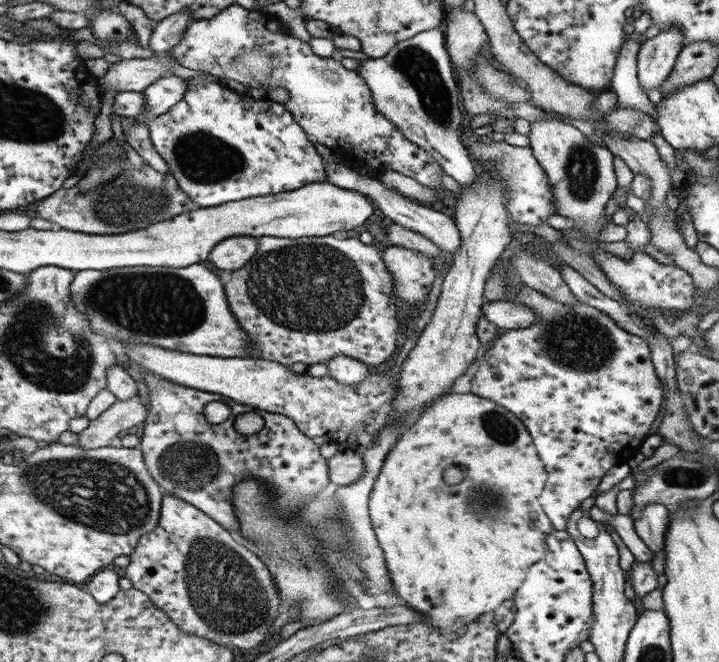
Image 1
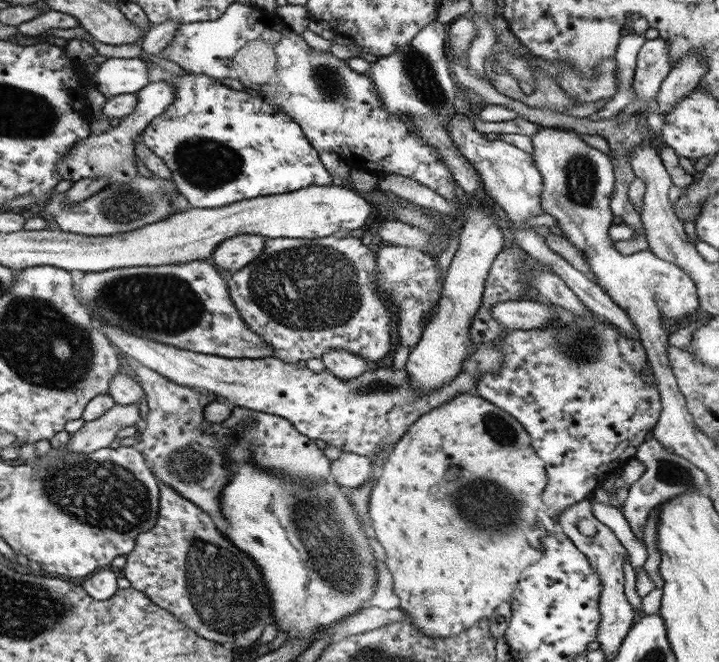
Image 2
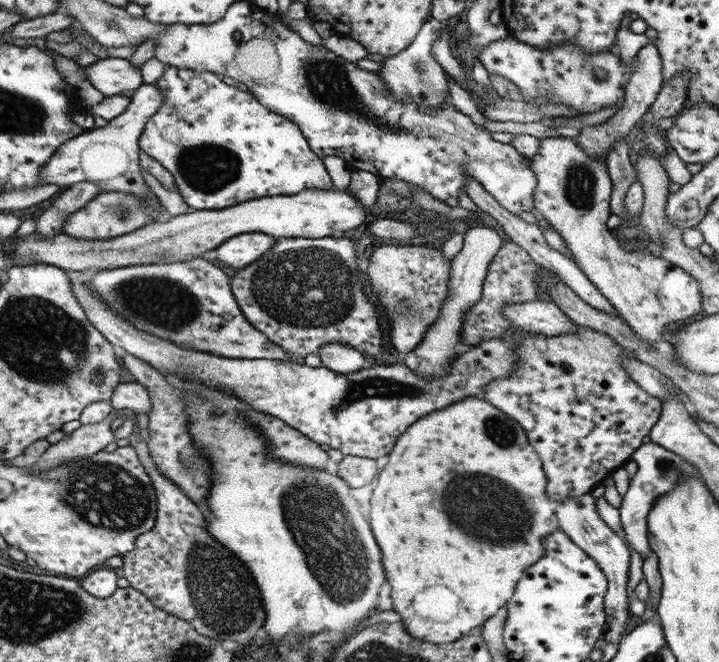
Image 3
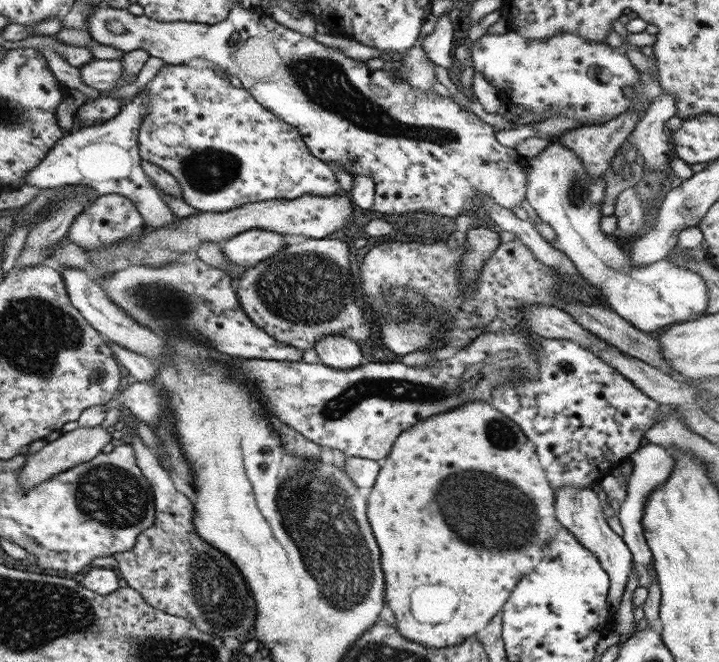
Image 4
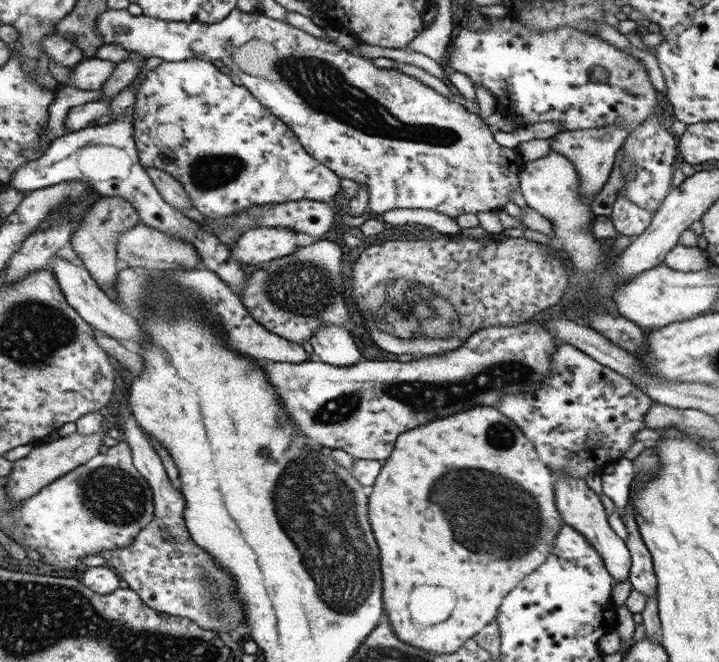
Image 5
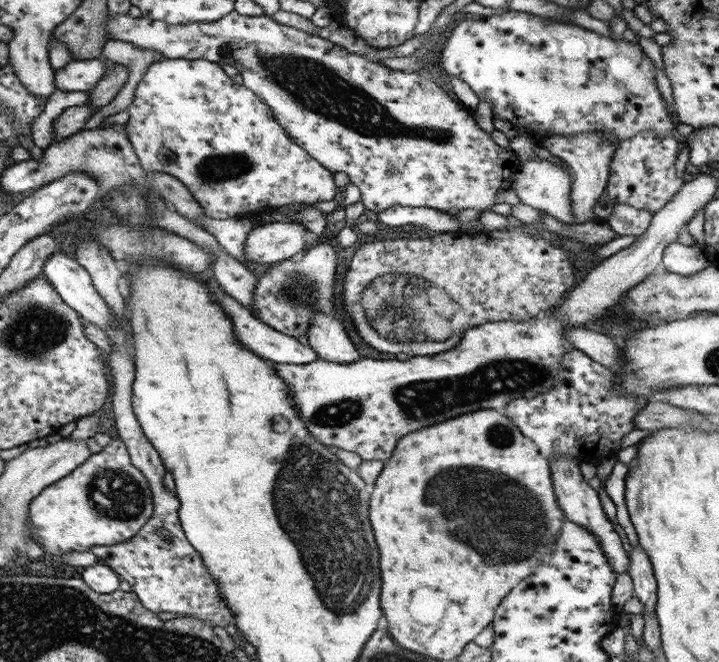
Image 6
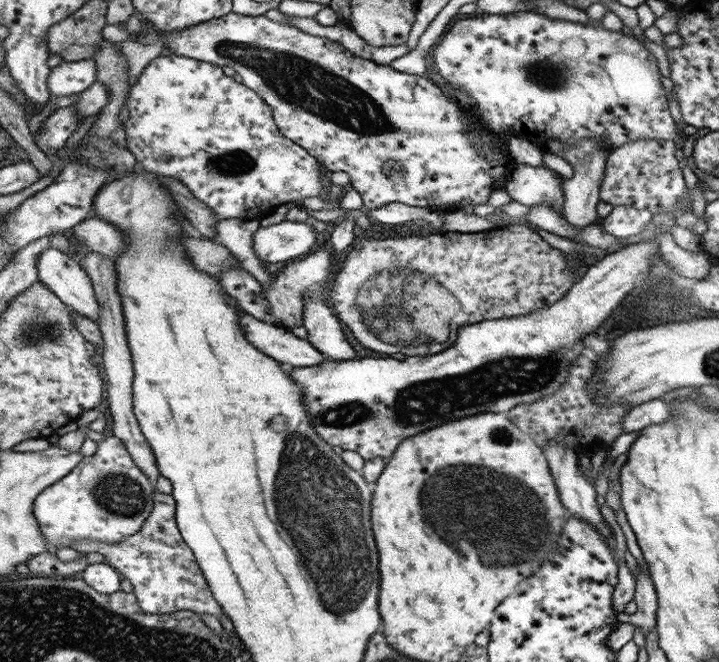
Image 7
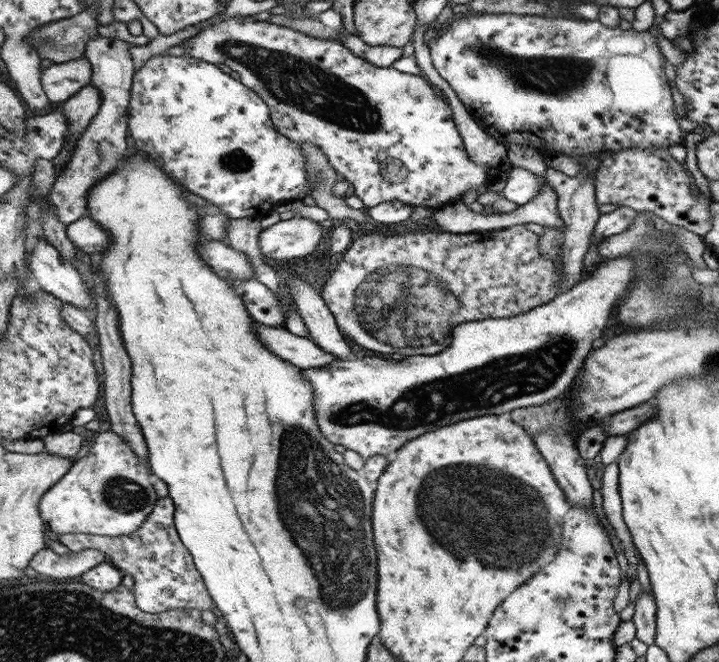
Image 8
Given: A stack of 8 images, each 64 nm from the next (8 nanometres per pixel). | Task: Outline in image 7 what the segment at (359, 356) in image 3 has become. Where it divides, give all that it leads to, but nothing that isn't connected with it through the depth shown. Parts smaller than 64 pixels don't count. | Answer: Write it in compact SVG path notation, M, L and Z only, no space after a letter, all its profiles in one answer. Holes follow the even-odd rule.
M303 298L303 327L308 333L308 342L330 361L356 359L356 352L342 331L341 320L324 300Z

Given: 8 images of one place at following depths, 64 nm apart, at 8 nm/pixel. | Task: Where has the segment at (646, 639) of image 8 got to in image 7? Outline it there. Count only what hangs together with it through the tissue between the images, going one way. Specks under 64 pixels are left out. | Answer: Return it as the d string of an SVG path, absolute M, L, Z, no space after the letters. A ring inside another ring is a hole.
M649 570L646 572L638 571L635 581L634 601L637 605L637 611L634 614L618 614L618 621L622 623L630 623L641 629L644 636L650 634L650 630L656 628L657 622L657 594L650 578Z

